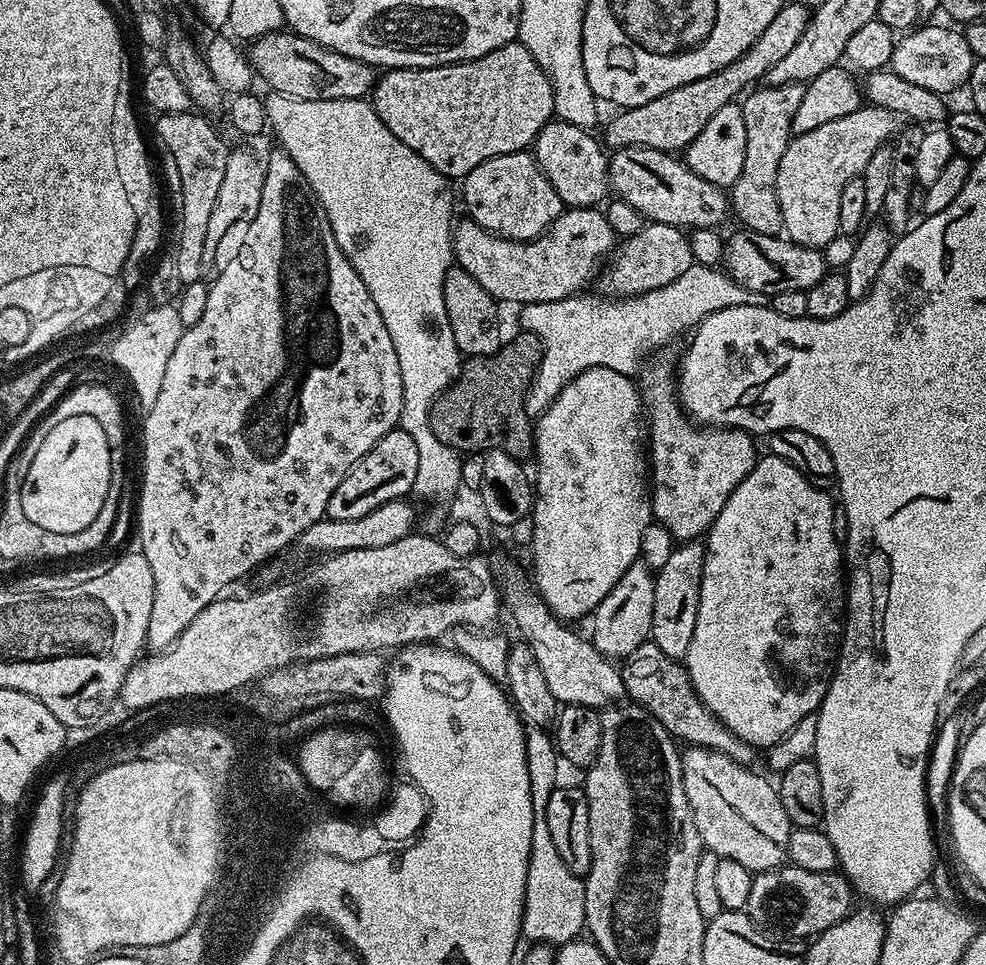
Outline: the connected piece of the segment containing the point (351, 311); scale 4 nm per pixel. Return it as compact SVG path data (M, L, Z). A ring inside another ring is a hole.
M276 146L276 149L269 154L268 160L266 156L262 202L258 202L258 214L254 214L254 222L250 222L250 231L246 233L246 242L242 242L242 250L238 250L234 262L230 262L230 266L226 266L226 270L222 270L222 274L218 274L218 278L211 281L208 297L206 298L206 310L202 310L202 318L198 318L198 322L194 322L194 326L185 328L182 338L178 338L178 346L174 346L174 354L170 354L170 362L166 362L166 375L162 377L162 390L158 390L158 402L154 402L154 406L147 409L145 415L148 417L144 420L144 485L140 488L140 545L138 545L138 551L140 555L146 558L146 562L150 562L150 570L154 574L154 590L156 591L154 607L150 609L147 647L153 653L163 652L171 648L172 643L182 634L182 630L186 630L186 626L190 626L190 622L194 622L194 618L198 618L198 614L202 614L202 610L206 610L206 606L210 606L215 600L221 599L223 592L220 591L223 588L228 588L235 580L250 575L263 560L278 555L287 544L295 545L302 533L310 526L314 526L314 522L325 519L330 494L334 494L334 490L338 490L338 482L342 482L342 478L346 478L346 474L350 474L352 467L387 432L392 431L399 425L401 414L402 374L398 366L398 354L394 354L394 342L390 342L390 334L386 330L386 322L382 322L382 314L378 314L378 306L374 302L374 298L370 298L370 290L366 290L366 286L360 280L360 275L356 273L354 266L350 266L350 262L345 256L341 256L340 247L334 238L334 230L330 230L330 222L326 218L324 208L312 192L312 187L306 182L302 170L298 170L294 158L290 158L290 154L284 151L283 147Z

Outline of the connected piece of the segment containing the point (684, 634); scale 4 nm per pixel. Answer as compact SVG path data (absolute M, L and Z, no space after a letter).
M699 539L680 542L673 547L670 559L655 569L654 575L654 618L652 619L651 643L666 654L666 658L683 661L690 650L690 641L694 639L694 626L698 622L698 598L702 590L702 566L704 565L704 544Z

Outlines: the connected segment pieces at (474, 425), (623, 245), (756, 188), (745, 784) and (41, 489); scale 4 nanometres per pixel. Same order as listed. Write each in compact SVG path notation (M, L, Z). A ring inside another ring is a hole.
M517 331L512 341L501 343L500 349L489 356L469 356L463 361L460 375L441 396L432 401L430 426L442 443L461 454L488 452L500 448L515 460L524 462L534 452L534 424L526 410L528 388L542 362L542 342L532 332Z
M645 223L644 229L638 234L623 237L607 261L607 295L623 298L658 290L658 286L666 286L666 282L674 282L674 278L679 278L685 270L690 270L692 263L692 247L688 236L681 229L675 224Z
M773 84L757 87L743 97L746 159L742 162L742 174L738 174L738 182L734 182L730 189L730 208L749 232L767 236L780 236L784 232L784 219L776 193L778 162L782 162L782 154L786 154L786 146L792 140L794 114L802 102L803 93L803 84Z
M685 747L680 754L680 765L682 786L686 790L694 826L698 826L700 843L707 851L713 852L722 860L738 862L738 866L746 866L746 870L753 874L768 872L785 863L788 835L792 833L794 825L786 818L786 810L782 810L780 794L773 781L771 784L766 777L751 772L753 769L749 765L739 764L734 758L713 748Z
M76 416L55 426L38 446L38 454L34 454L34 462L30 462L30 470L22 486L22 510L26 518L30 518L34 526L42 526L42 530L76 534L98 517L98 512L106 502L106 490L110 490L110 446L106 442L106 433L102 426L98 426L98 422L94 422L94 418Z

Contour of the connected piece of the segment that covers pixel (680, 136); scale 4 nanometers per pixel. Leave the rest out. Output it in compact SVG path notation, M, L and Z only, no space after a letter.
M785 2L778 10L778 14L774 14L770 26L766 26L766 30L762 30L756 41L741 56L734 58L730 66L722 66L722 70L706 74L706 78L686 82L686 86L678 86L637 108L617 111L617 116L604 128L603 143L612 150L653 148L669 154L679 153L687 148L690 142L694 142L698 134L702 134L706 122L710 122L710 118L714 118L714 114L722 110L722 106L733 103L745 90L763 81L768 71L778 66L778 62L782 62L782 58L786 58L790 50L794 50L798 38L806 34L809 19L810 8L806 5Z

